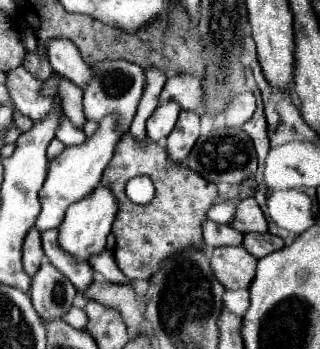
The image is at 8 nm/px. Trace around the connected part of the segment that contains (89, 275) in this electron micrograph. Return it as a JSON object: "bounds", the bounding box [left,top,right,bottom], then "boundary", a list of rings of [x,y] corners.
{"bounds":[42,230,94,294],"boundary":[[[58,230],[42,232],[42,248],[48,260],[74,284],[78,294],[84,294],[94,280],[94,270],[90,268],[90,264],[88,262],[78,264],[72,256],[62,252],[62,248],[58,246]]]}

